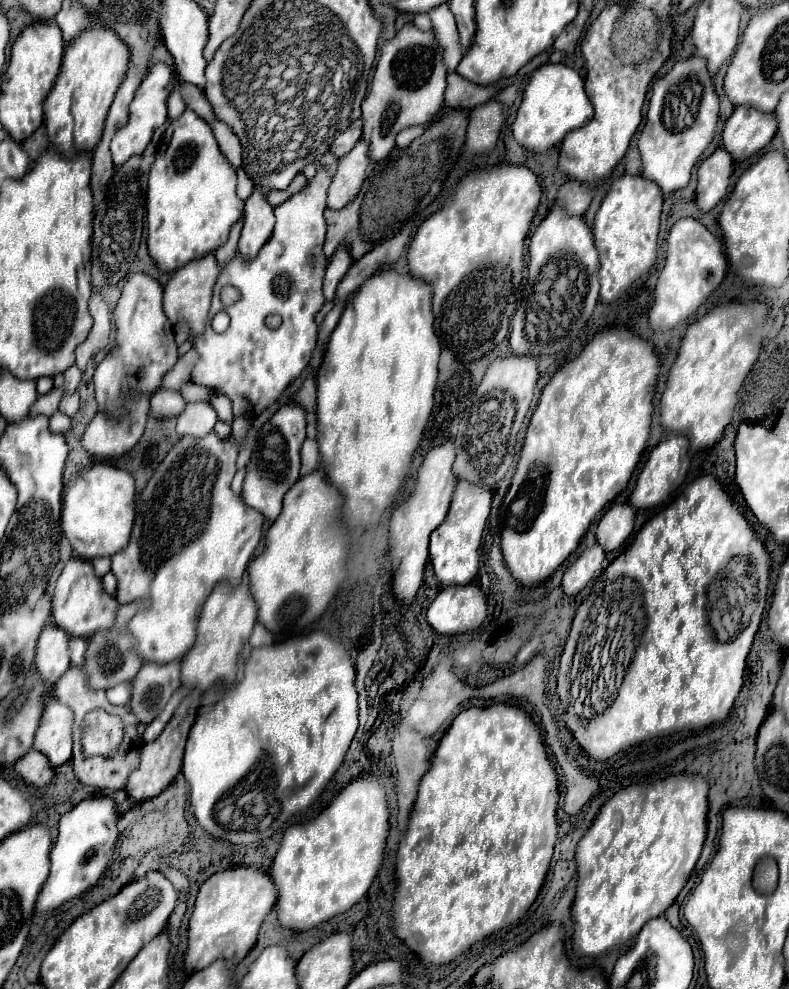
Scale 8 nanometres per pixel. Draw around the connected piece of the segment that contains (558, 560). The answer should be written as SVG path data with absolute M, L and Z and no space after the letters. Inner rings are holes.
M604 328L544 386L526 430L524 448L520 452L510 490L500 508L500 514L504 516L504 528L500 534L502 554L506 566L518 582L536 586L548 580L578 548L582 536L602 508L626 488L650 434L652 398L658 372L660 358L654 344L642 340L628 328ZM546 464L548 476L540 472L540 466L546 468Z

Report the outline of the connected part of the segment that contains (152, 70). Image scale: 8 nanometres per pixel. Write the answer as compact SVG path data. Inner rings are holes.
M156 62L156 64L152 64L148 68L148 74L140 82L140 86L138 86L138 90L134 94L134 100L130 104L130 118L128 118L126 128L120 128L116 132L116 136L112 138L110 152L112 152L114 164L124 164L128 158L142 154L146 144L152 140L154 130L166 122L166 102L168 102L168 96L174 90L172 74L174 74L172 68L166 66L164 62Z

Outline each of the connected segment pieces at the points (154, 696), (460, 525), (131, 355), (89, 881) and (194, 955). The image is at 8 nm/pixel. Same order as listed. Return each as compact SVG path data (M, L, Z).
M180 660L162 666L146 662L132 680L132 688L130 710L140 722L152 722L164 710L172 692L180 688Z
M466 480L458 482L456 492L452 496L450 512L446 520L432 532L430 548L428 548L434 574L444 586L470 584L476 578L478 564L480 564L480 540L490 514L490 502L492 502L490 488L468 484Z
M138 272L138 274L128 278L128 282L122 288L118 306L114 310L114 318L116 318L116 346L112 348L108 358L104 358L96 368L96 372L94 372L94 390L96 390L96 402L98 402L100 410L110 412L110 414L116 416L116 412L122 410L122 400L124 400L126 390L134 390L134 392L150 396L160 388L162 376L178 360L178 346L174 342L172 324L168 322L168 318L162 312L162 286L148 274Z
M108 796L84 798L70 812L66 812L58 822L58 840L50 854L50 876L38 896L36 912L50 912L62 902L80 896L84 890L92 888L102 872L114 858L114 848L118 842L118 812L116 804Z
M238 866L210 876L200 886L194 914L190 916L188 950L184 958L186 966L196 972L210 966L218 958L238 964L256 944L260 924L276 904L276 896L278 892L272 878L252 866Z

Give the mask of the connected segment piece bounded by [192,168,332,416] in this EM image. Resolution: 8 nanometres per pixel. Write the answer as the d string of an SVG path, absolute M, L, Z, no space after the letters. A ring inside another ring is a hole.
M318 168L316 176L304 190L274 208L274 232L258 256L244 260L236 254L222 268L214 286L206 330L194 342L194 350L200 354L200 360L192 370L192 380L202 386L218 388L226 394L232 400L234 416L256 416L272 406L284 388L302 374L312 358L318 332L314 316L324 304L322 278L328 258L322 252L322 244L326 238L324 210L330 182L332 176L324 168ZM228 284L240 290L240 300L234 306L224 308L220 304L220 290ZM222 310L230 316L230 326L224 334L216 334L210 322L214 314ZM272 314L282 318L282 324L276 330L270 330L264 324Z

